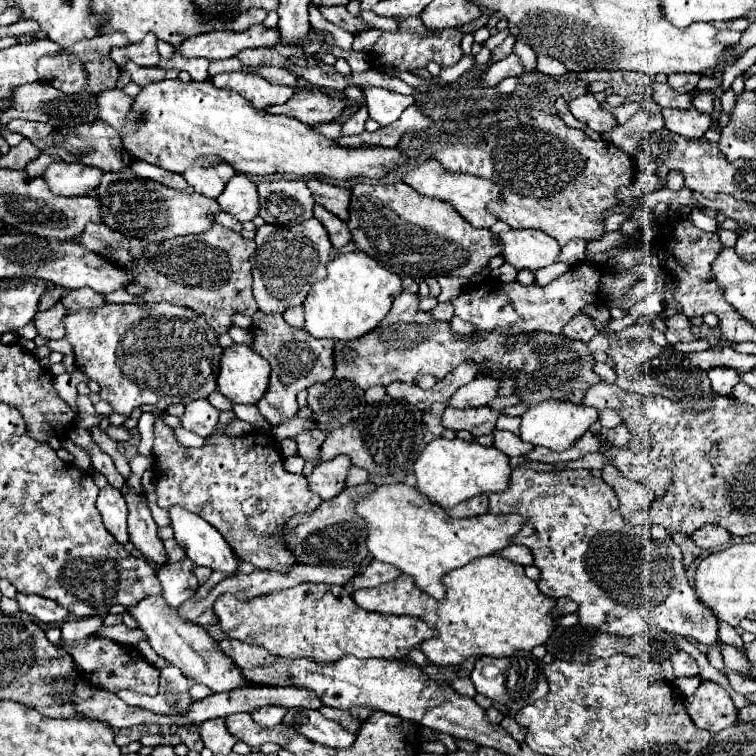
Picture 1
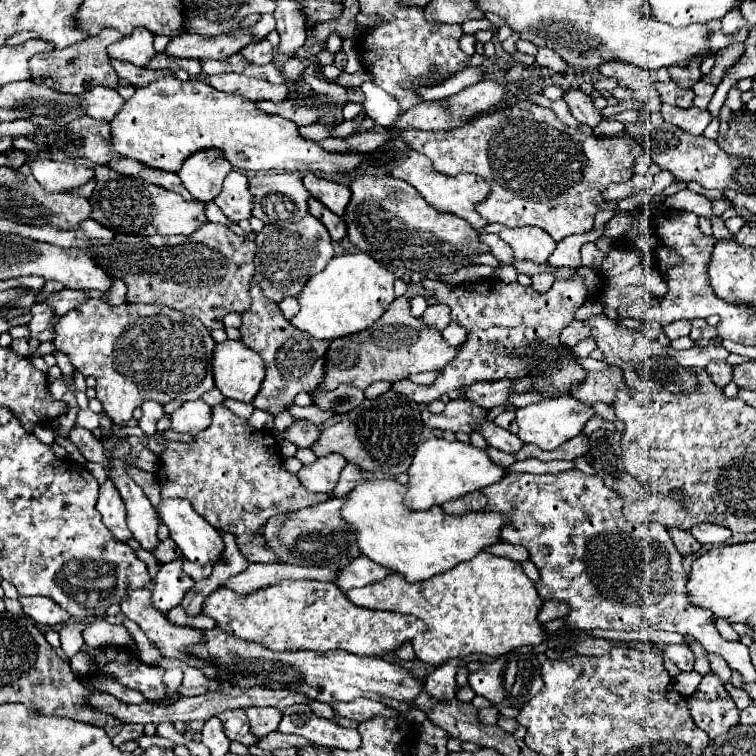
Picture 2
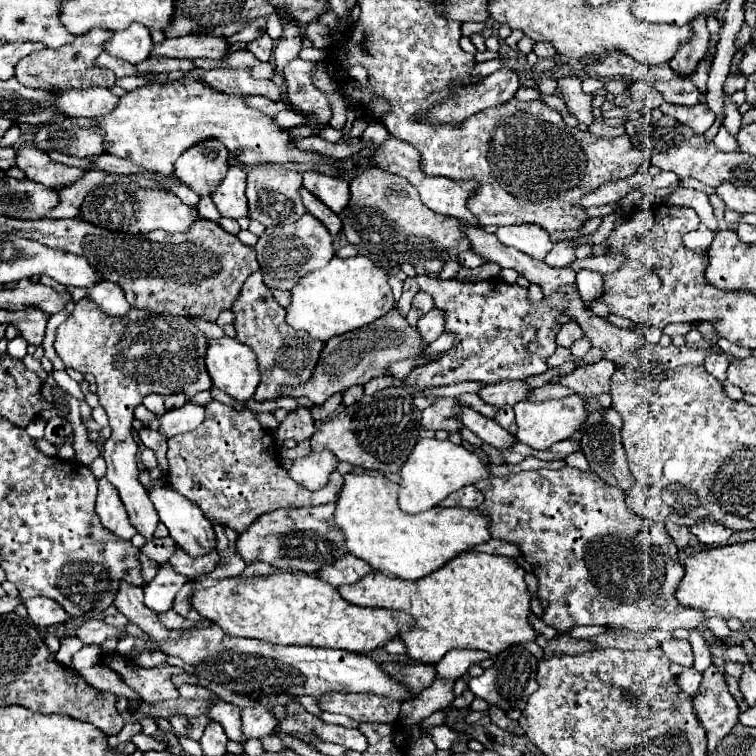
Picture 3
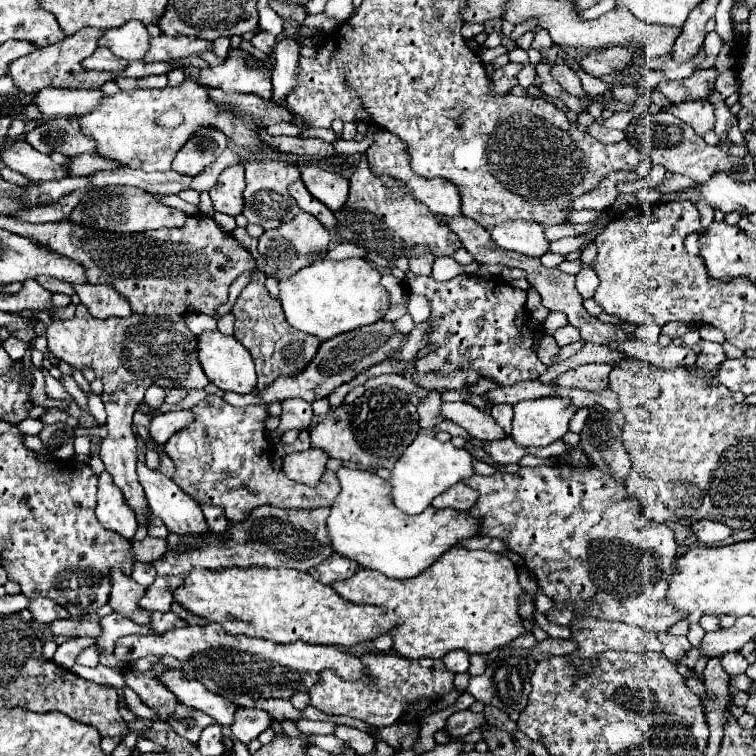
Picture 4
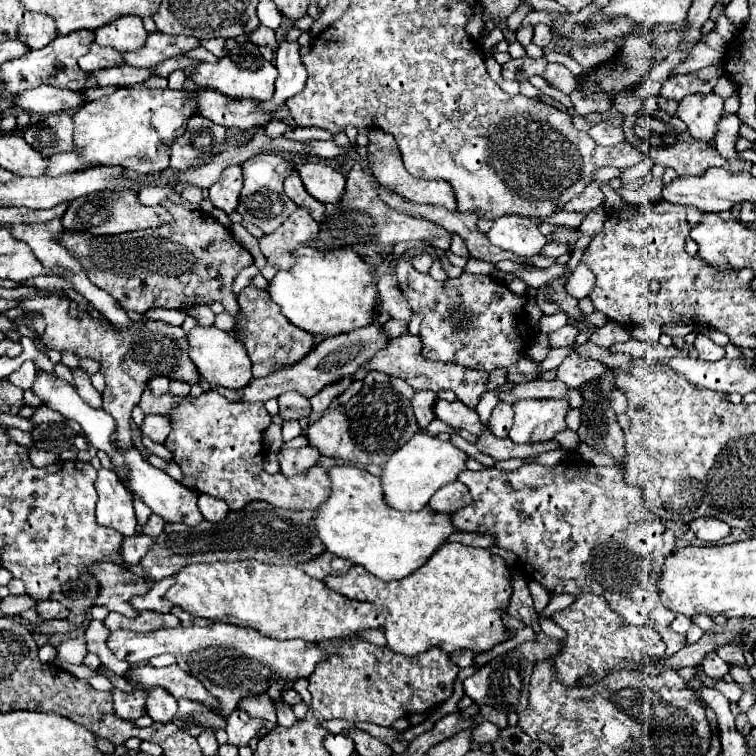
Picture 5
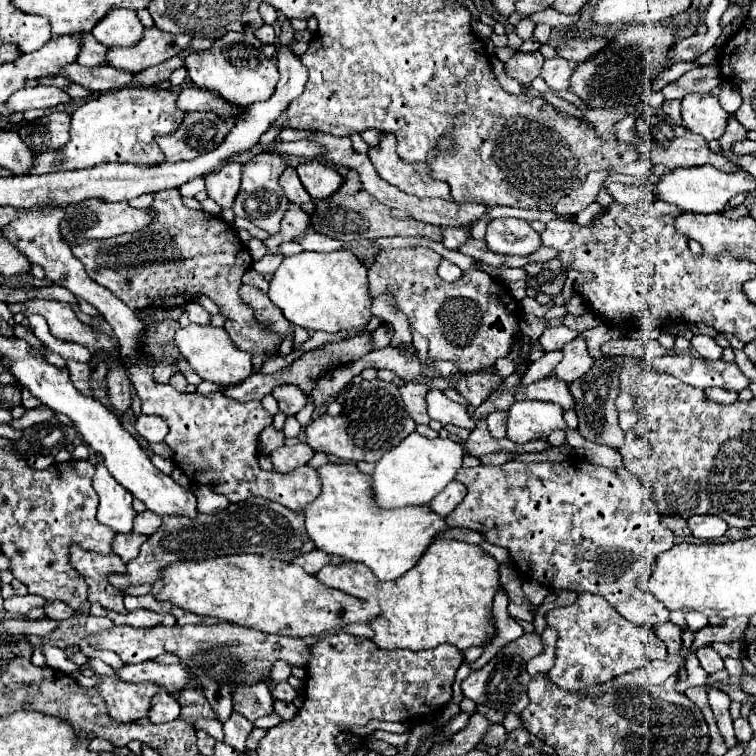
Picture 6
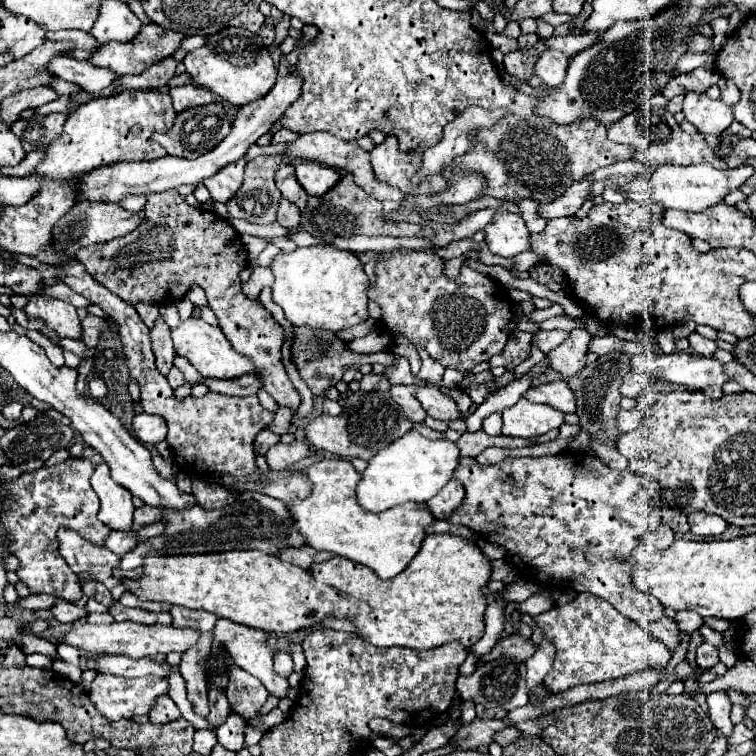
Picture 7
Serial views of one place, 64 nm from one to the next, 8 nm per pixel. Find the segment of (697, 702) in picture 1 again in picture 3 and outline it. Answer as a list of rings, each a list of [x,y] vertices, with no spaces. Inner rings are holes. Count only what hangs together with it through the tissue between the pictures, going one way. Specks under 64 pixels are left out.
[[[710,664],[704,672],[700,692],[694,696],[694,708],[708,734],[708,752],[714,752],[716,744],[720,744],[720,740],[732,730],[740,714],[734,696],[728,692],[726,678],[718,672],[716,664]]]

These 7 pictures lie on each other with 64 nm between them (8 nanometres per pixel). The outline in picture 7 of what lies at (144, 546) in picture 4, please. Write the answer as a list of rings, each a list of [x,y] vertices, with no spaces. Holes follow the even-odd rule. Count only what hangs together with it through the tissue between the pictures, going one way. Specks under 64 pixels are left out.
[[[112,530],[108,534],[108,540],[104,542],[104,546],[108,550],[112,550],[114,554],[124,556],[126,552],[130,552],[136,546],[136,534],[132,530],[130,532],[116,532],[116,530]]]

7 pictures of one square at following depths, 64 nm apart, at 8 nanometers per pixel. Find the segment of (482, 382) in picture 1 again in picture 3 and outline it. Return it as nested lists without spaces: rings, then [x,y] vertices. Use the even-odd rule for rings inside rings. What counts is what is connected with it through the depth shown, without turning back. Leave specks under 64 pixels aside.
[[[518,380],[518,382],[494,384],[494,386],[488,384],[488,386],[484,386],[484,388],[478,392],[478,396],[480,396],[484,402],[500,408],[500,406],[506,406],[506,404],[508,404],[508,406],[514,406],[516,402],[526,400],[530,392],[532,392],[532,388],[530,388],[526,382]]]

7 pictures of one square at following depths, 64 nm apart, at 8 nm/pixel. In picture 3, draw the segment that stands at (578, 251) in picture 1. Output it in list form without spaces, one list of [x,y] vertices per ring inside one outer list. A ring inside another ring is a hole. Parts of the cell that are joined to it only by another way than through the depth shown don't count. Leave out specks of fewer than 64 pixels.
[[[565,239],[554,244],[554,248],[546,255],[544,262],[551,267],[566,267],[571,264],[575,259],[575,246],[570,244],[571,239]]]

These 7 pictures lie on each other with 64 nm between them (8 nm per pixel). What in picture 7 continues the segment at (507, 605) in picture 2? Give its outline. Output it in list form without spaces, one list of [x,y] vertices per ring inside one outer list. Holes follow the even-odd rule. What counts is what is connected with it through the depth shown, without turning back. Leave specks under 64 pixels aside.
[[[428,534],[406,570],[390,580],[380,580],[370,568],[346,562],[338,556],[322,564],[313,564],[310,571],[326,596],[332,598],[334,588],[336,592],[344,592],[369,605],[368,614],[352,616],[350,620],[356,626],[356,634],[368,640],[368,644],[430,650],[460,640],[464,648],[470,648],[484,634],[482,614],[486,610],[486,598],[480,588],[490,578],[490,564],[482,550],[466,538]]]

